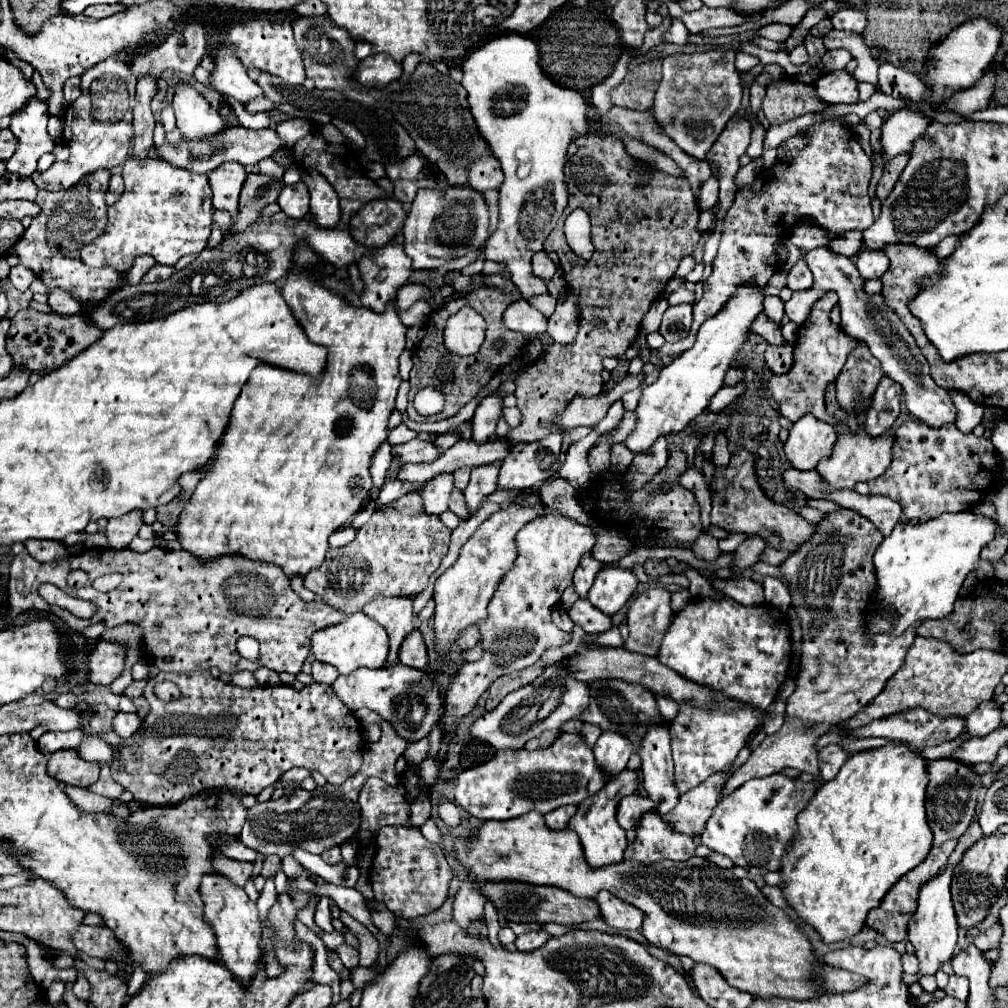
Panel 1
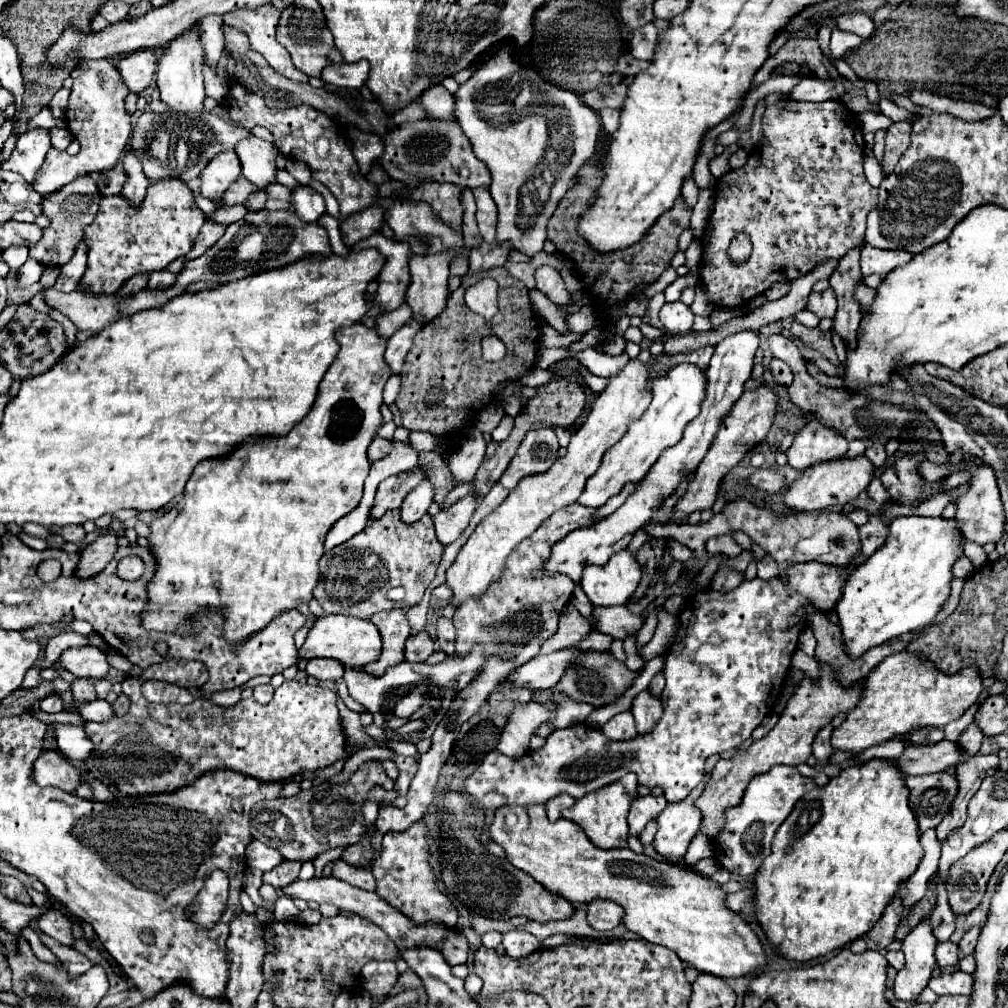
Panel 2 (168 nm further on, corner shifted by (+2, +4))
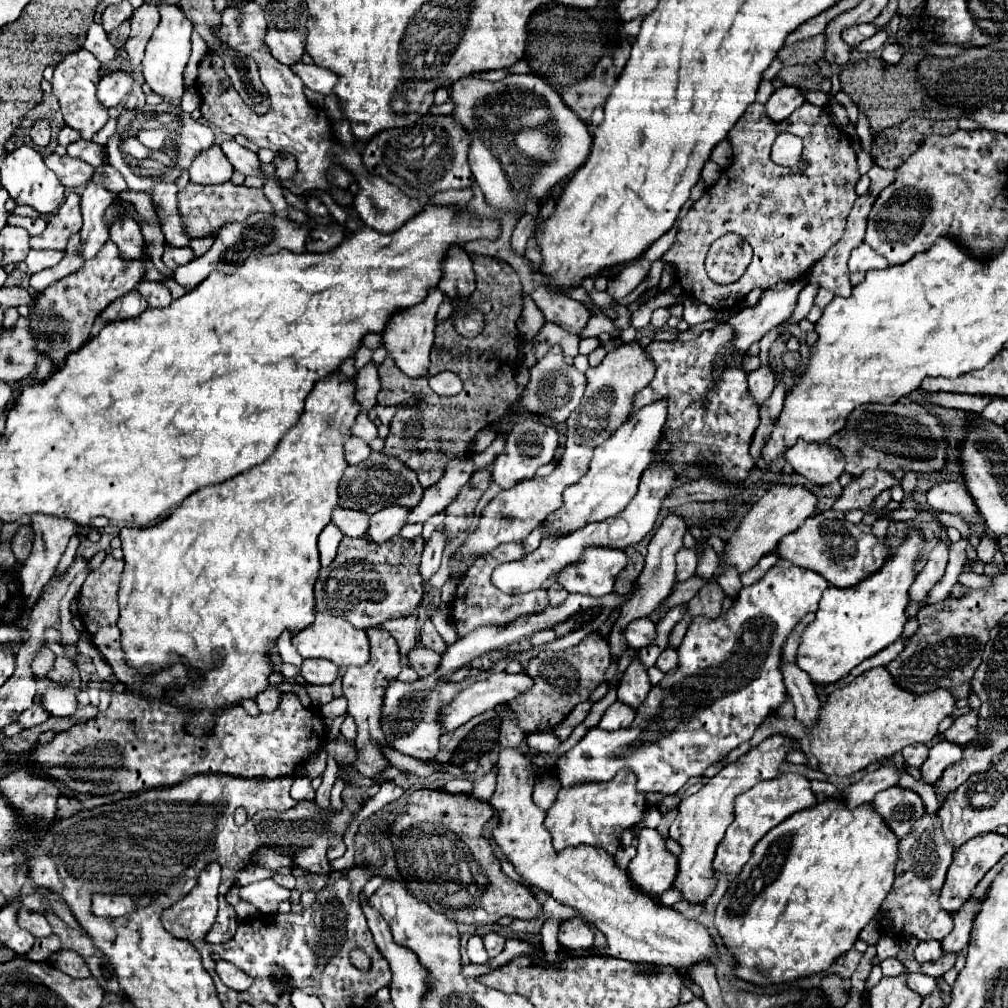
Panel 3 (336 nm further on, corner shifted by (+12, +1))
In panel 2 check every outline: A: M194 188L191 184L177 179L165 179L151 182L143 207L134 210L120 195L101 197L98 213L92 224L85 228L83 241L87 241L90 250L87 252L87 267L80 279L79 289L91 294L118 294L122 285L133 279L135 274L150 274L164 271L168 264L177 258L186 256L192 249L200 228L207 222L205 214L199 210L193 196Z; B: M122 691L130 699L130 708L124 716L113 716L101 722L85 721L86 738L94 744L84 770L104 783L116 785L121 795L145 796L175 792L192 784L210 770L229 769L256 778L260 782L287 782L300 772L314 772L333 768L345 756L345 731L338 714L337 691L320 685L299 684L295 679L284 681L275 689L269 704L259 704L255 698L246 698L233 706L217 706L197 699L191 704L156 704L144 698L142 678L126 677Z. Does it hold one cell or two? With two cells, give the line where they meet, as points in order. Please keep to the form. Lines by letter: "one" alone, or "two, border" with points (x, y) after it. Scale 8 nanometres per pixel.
A: one
B: one

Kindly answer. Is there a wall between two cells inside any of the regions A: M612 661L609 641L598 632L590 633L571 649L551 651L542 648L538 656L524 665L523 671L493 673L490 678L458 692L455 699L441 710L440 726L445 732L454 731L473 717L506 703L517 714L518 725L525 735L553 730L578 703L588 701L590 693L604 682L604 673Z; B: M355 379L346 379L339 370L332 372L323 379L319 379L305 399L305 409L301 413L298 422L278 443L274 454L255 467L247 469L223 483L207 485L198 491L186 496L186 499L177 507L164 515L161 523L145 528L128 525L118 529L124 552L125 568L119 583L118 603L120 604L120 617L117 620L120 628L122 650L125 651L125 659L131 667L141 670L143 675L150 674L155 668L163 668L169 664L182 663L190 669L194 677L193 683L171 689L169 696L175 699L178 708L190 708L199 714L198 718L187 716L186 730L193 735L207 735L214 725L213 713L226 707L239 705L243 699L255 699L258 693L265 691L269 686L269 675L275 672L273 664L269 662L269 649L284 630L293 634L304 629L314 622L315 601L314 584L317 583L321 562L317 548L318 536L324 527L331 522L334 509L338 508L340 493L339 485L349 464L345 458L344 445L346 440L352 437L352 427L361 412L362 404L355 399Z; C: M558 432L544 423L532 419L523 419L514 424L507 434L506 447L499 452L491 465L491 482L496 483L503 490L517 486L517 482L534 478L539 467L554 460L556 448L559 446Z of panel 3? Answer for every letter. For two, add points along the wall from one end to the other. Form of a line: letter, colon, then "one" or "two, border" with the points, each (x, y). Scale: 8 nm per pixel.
A: two, border (523, 670), (532, 679), (532, 686), (518, 694), (509, 703)
B: one
C: one

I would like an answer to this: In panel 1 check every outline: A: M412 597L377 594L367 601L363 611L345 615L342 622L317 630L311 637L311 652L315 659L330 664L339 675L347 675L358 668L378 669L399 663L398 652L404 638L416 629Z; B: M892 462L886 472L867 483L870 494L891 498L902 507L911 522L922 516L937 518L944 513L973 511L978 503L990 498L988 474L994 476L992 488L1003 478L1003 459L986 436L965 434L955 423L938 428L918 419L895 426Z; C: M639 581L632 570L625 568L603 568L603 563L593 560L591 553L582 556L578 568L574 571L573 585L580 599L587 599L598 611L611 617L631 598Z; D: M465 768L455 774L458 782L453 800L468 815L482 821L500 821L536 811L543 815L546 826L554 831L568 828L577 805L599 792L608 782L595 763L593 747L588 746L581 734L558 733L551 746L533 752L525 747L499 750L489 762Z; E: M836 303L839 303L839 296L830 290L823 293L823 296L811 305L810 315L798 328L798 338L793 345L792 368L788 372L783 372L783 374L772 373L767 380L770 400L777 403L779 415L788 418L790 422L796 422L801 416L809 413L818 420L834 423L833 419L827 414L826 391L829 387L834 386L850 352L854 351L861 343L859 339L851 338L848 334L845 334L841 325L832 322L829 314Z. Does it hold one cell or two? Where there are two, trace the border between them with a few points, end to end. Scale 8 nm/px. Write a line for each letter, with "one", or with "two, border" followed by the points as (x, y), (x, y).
A: two, border (362, 611), (377, 621), (388, 636), (387, 664)
B: one
C: two, border (602, 568), (595, 575), (592, 585), (587, 591), (587, 598)
D: two, border (576, 806), (572, 804), (562, 805), (543, 815)
E: one

